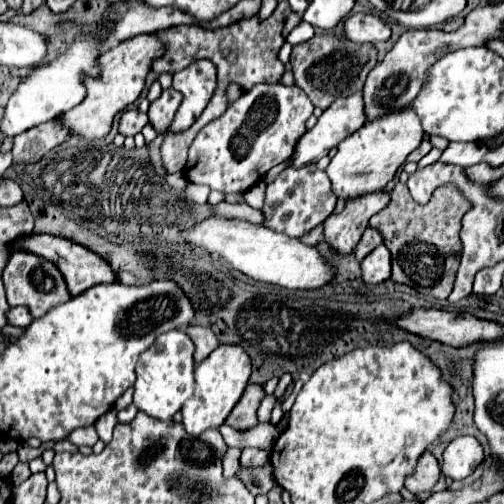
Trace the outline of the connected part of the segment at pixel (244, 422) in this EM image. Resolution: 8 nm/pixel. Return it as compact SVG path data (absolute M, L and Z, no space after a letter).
M248 385L244 395L240 397L240 403L232 409L232 415L228 415L226 423L238 431L246 431L258 425L256 421L256 409L264 397L264 391L260 385Z

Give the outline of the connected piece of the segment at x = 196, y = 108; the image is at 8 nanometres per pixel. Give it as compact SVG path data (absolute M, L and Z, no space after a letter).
M200 59L180 73L174 73L172 89L182 93L182 103L176 111L170 133L180 133L186 131L202 115L208 101L212 99L216 89L216 67L210 61Z

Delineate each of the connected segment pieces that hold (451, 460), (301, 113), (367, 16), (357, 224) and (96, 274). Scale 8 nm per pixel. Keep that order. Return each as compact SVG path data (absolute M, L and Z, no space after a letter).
M456 437L444 451L442 473L452 481L466 479L484 459L482 445L474 437Z
M256 85L234 101L222 117L210 121L198 131L184 169L188 181L208 185L222 193L246 193L252 185L260 183L274 165L282 163L282 153L292 157L312 111L314 105L308 95L296 85Z
M354 13L344 21L344 33L354 43L378 43L388 41L392 29L372 13Z
M376 191L368 195L360 195L356 199L348 199L342 213L330 215L324 221L324 241L328 241L338 253L352 253L358 245L364 229L368 227L368 219L382 211L390 203L388 191Z
M30 235L30 237L22 237L20 241L16 241L14 243L14 247L20 251L20 249L24 249L24 251L32 251L32 253L36 253L36 255L40 255L40 257L44 257L44 259L52 259L52 263L62 271L62 275L64 275L64 279L66 279L66 285L68 285L68 291L72 293L72 295L80 295L80 293L84 293L86 289L90 289L90 287L94 287L94 285L98 285L98 283L114 283L114 281L118 281L118 275L116 275L116 271L110 267L110 263L102 257L102 255L98 255L98 253L94 253L94 251L90 251L90 249L86 249L84 245L78 245L78 243L74 243L74 241L70 241L70 239L64 239L64 237L52 237L52 235Z

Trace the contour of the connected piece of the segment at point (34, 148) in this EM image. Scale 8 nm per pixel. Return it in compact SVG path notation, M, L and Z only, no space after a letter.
M60 119L38 125L14 137L14 163L36 163L48 151L58 147L70 137L70 131L60 123Z

